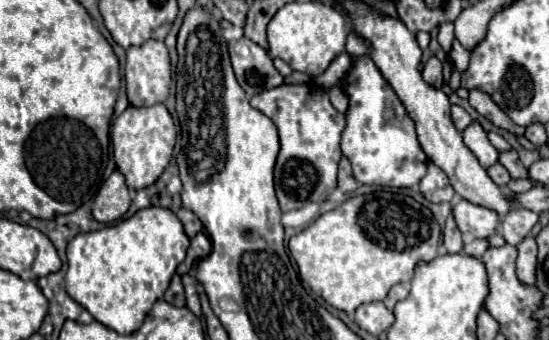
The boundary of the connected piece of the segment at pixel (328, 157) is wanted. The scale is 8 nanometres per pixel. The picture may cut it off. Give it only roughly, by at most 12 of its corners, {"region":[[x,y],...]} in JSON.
{"region":[[316,84],[250,106],[278,128],[282,212],[336,188],[344,114]]}

